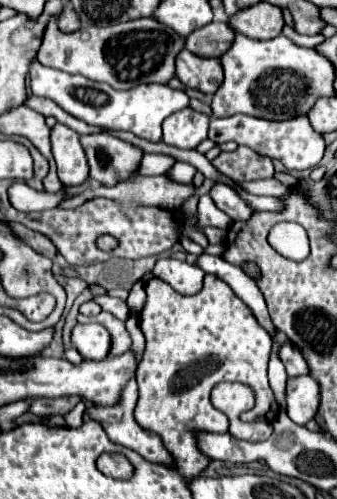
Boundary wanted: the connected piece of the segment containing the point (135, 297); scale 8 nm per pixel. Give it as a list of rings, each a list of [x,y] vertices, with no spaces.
[[[137,281],[127,297],[127,305],[133,315],[139,317],[139,309],[143,307],[143,301],[145,301],[145,287],[143,287],[143,281]]]

